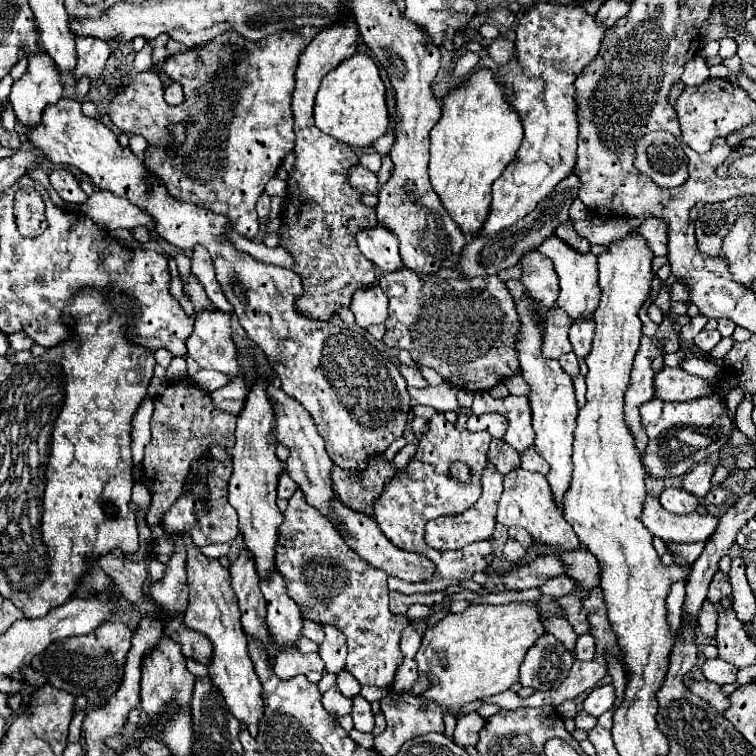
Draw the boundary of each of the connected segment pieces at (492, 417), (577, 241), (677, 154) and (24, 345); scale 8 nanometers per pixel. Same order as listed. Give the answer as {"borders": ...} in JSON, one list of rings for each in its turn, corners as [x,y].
{"borders":[[[[487,412],[483,416],[469,416],[467,430],[471,432],[487,430],[493,438],[503,438],[505,436],[505,416],[497,412]]],[[[561,224],[561,226],[557,228],[555,236],[561,238],[565,244],[569,244],[573,250],[579,250],[581,254],[587,254],[587,252],[589,252],[589,242],[587,242],[585,238],[581,238],[569,224],[565,224],[565,226]]],[[[649,132],[645,138],[637,140],[635,144],[635,168],[641,174],[647,174],[657,186],[675,188],[681,186],[689,174],[687,174],[687,156],[681,150],[681,144],[667,132]]],[[[17,332],[17,334],[9,334],[7,338],[9,338],[9,346],[11,346],[11,350],[15,350],[15,352],[31,350],[33,344],[35,344],[27,334],[21,334],[21,332]]]]}

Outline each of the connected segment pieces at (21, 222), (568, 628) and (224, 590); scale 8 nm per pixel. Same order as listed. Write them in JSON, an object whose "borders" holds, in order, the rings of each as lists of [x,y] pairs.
{"borders":[[[[21,188],[15,194],[15,220],[23,236],[35,238],[45,232],[45,204],[35,188]]],[[[557,616],[555,618],[547,618],[545,620],[545,626],[573,654],[573,646],[577,642],[577,634],[575,634],[573,626],[565,618],[557,618]]],[[[181,534],[185,538],[187,548],[187,586],[189,586],[189,606],[183,614],[183,622],[201,634],[205,634],[213,642],[213,662],[209,666],[209,676],[215,688],[223,694],[229,712],[249,730],[249,734],[257,734],[257,726],[261,720],[263,698],[261,698],[261,682],[253,670],[253,662],[247,652],[247,636],[241,628],[241,614],[237,608],[237,598],[231,588],[229,570],[219,564],[217,558],[207,558],[201,554],[189,534]]]]}

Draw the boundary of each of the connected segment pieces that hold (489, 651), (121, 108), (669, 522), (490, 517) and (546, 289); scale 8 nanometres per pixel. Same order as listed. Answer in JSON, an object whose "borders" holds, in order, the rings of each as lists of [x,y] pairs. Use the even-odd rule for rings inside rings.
{"borders":[[[[511,602],[505,606],[469,604],[459,614],[447,614],[441,622],[425,632],[423,644],[415,656],[419,672],[425,672],[431,678],[431,688],[425,692],[425,698],[455,714],[467,702],[509,690],[515,682],[519,682],[519,666],[527,650],[533,646],[533,642],[537,642],[541,634],[547,634],[541,622],[541,614],[543,612],[535,602]]],[[[307,26],[299,30],[277,32],[257,42],[245,40],[237,32],[219,34],[213,42],[193,48],[189,52],[173,54],[163,62],[163,72],[171,80],[181,82],[183,86],[183,104],[169,106],[163,100],[163,80],[155,70],[147,70],[137,74],[131,86],[113,98],[113,102],[109,104],[109,120],[121,132],[141,134],[147,140],[143,162],[163,180],[173,198],[181,202],[193,202],[197,206],[225,214],[235,232],[239,232],[245,238],[253,238],[259,230],[259,216],[255,212],[255,204],[263,194],[267,180],[275,176],[283,156],[289,154],[293,148],[291,94],[295,88],[295,68],[299,54],[315,34],[319,34],[319,28]],[[237,52],[245,54],[239,62],[235,62],[233,58]],[[169,124],[185,124],[185,142],[181,142],[179,148],[173,148],[173,152],[169,152],[169,146],[173,144],[173,136],[167,130]]],[[[647,496],[641,520],[653,536],[665,542],[707,542],[719,522],[715,516],[701,516],[699,512],[689,516],[669,514],[653,496]]],[[[487,462],[483,474],[481,474],[481,484],[483,484],[483,494],[479,498],[479,502],[467,510],[465,514],[455,516],[445,516],[445,518],[437,518],[433,522],[427,522],[425,526],[425,542],[437,550],[457,550],[463,548],[471,542],[477,540],[489,540],[493,530],[495,530],[495,514],[497,514],[497,500],[501,498],[503,492],[503,476],[497,474],[497,468]]],[[[529,252],[525,258],[521,258],[521,282],[525,290],[545,308],[553,308],[557,302],[559,286],[557,286],[557,274],[553,270],[553,264],[547,256],[541,252]]]]}

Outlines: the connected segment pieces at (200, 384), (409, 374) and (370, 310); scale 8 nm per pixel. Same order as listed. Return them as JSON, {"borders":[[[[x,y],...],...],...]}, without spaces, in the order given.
{"borders":[[[[203,368],[199,372],[195,372],[193,376],[189,376],[189,380],[193,380],[193,384],[207,394],[211,394],[213,390],[219,390],[221,386],[225,386],[229,382],[229,378],[225,374],[221,374],[217,370],[203,370]]],[[[399,364],[399,372],[401,372],[401,376],[407,380],[407,386],[415,386],[415,388],[425,388],[425,386],[429,386],[429,384],[423,380],[423,376],[419,374],[419,370],[413,368],[413,366]]],[[[379,286],[357,290],[351,300],[351,312],[355,314],[357,326],[365,330],[373,324],[381,324],[387,318],[387,296]]]]}

